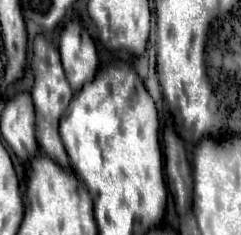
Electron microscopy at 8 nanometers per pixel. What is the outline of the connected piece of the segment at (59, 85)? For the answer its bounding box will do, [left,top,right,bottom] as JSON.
[32,35,72,169]

